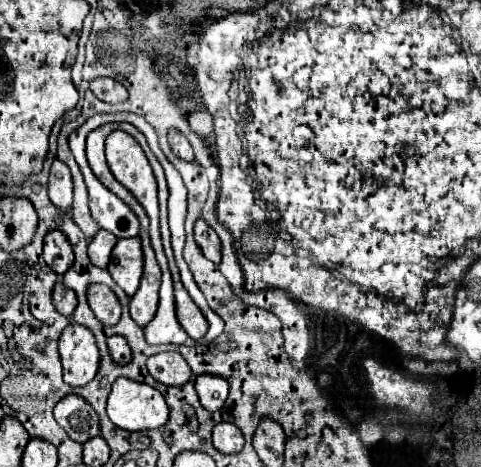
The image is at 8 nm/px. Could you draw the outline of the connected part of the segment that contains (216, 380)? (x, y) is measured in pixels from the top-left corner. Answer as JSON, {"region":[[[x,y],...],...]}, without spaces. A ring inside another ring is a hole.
{"region":[[[202,374],[196,378],[196,392],[198,392],[200,404],[208,412],[218,412],[224,406],[224,400],[228,396],[228,382],[220,376]]]}

